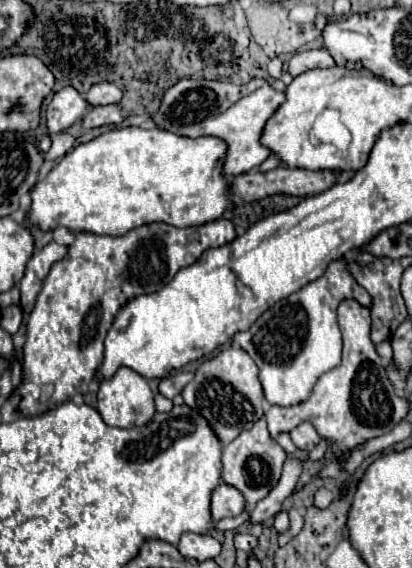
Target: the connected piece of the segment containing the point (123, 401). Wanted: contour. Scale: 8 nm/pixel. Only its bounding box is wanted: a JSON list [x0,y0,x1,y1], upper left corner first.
[97,367,155,427]

